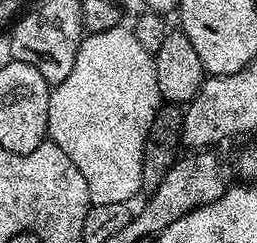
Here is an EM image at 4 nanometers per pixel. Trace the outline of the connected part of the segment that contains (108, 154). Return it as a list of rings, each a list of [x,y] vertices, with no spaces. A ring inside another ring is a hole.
[[[119,27],[112,31],[100,31],[83,36],[80,47],[76,51],[76,63],[72,63],[72,71],[64,83],[53,86],[50,90],[50,102],[48,103],[48,137],[54,144],[76,163],[76,168],[80,175],[84,175],[84,183],[88,183],[88,195],[90,196],[91,206],[106,203],[130,203],[137,193],[143,192],[142,187],[142,168],[144,167],[144,143],[148,139],[148,127],[152,127],[152,119],[156,119],[159,109],[164,102],[160,95],[160,87],[156,83],[156,67],[151,53],[144,51],[140,47],[140,42],[136,39],[133,28]]]

